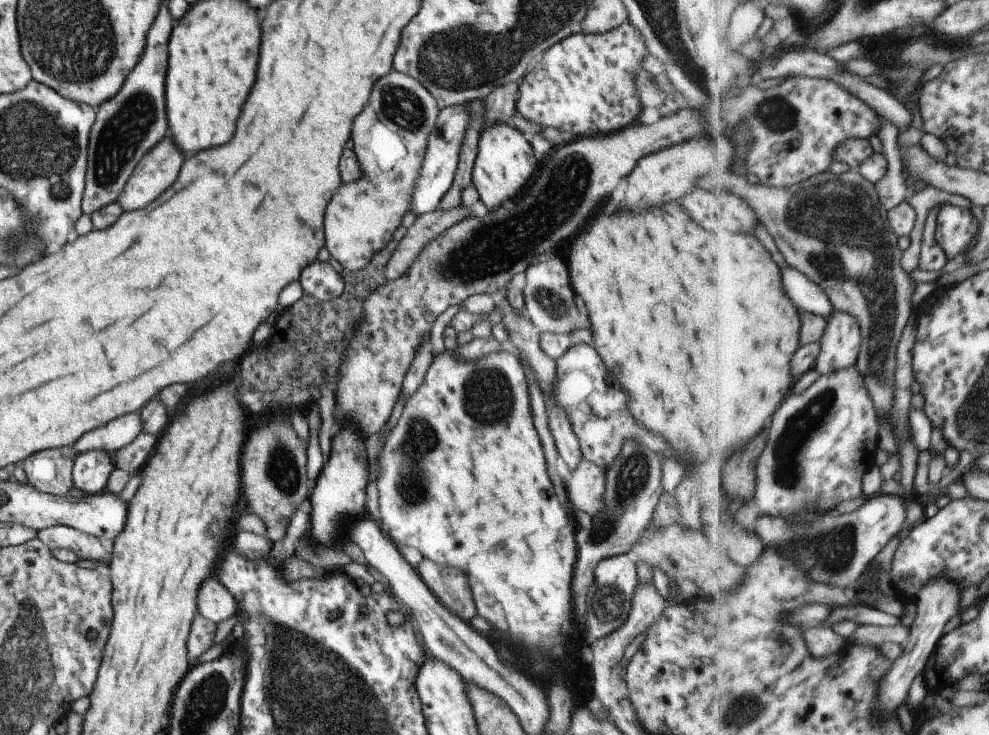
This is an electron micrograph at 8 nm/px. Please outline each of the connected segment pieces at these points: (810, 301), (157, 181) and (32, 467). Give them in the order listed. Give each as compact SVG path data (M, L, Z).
M785 265L782 268L786 282L786 292L790 294L790 298L794 300L796 306L802 312L806 311L810 314L819 314L827 319L830 318L837 307L832 305L832 300L822 290L822 286L812 282L804 272L792 265Z
M167 134L138 162L116 200L122 210L136 210L150 204L178 178L182 154L172 142L172 136Z
M71 446L42 450L22 462L28 482L40 492L68 496L72 484L72 469L77 454Z

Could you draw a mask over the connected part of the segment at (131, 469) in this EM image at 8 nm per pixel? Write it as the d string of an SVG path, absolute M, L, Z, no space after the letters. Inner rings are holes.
M140 433L132 443L115 452L115 468L120 468L131 476L138 474L143 468L144 460L151 453L152 444L152 434Z

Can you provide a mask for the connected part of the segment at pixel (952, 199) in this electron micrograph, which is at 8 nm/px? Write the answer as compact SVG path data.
M928 186L920 192L911 192L908 200L914 204L917 208L919 219L917 222L917 228L913 234L913 240L924 238L924 228L926 228L926 220L930 216L930 212L936 208L936 206L947 204L953 204L954 206L960 206L962 208L971 209L973 206L972 200L968 200L966 196L956 196L946 192L944 189L939 189L935 186Z

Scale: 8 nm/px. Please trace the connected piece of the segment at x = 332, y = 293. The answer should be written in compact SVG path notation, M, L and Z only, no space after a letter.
M314 261L300 274L300 284L306 295L315 296L320 301L332 301L344 291L344 279L340 269L333 262Z

